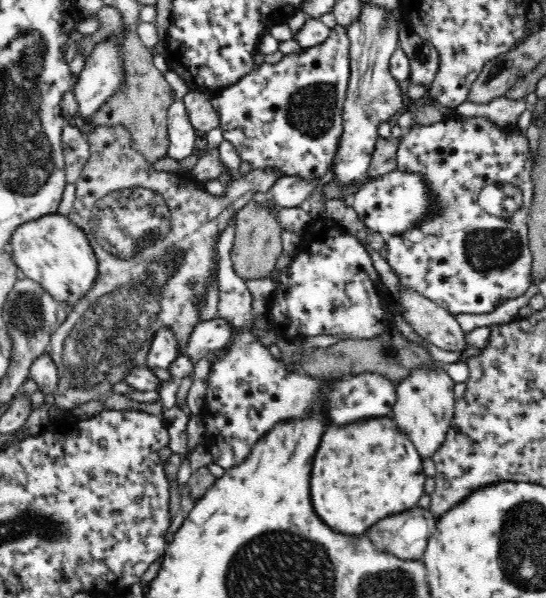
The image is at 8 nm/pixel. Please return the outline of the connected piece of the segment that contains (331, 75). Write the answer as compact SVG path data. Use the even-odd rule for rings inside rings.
M336 25L331 28L330 36L324 43L284 55L275 65L264 63L236 84L216 91L210 96L210 101L220 116L223 139L229 141L236 148L241 161L249 163L254 170L276 168L281 175L297 175L306 181L321 178L333 163L343 132L343 103L348 94L350 57L347 29Z

